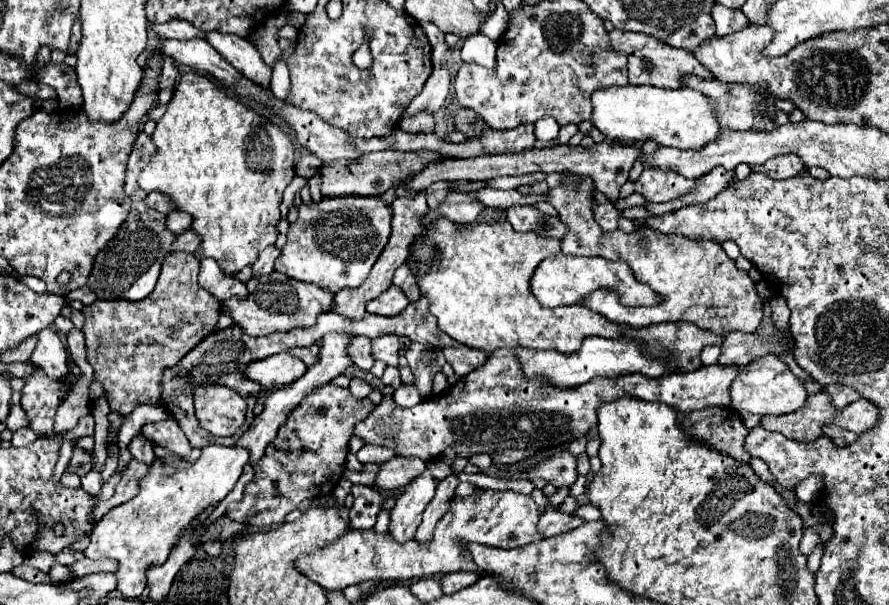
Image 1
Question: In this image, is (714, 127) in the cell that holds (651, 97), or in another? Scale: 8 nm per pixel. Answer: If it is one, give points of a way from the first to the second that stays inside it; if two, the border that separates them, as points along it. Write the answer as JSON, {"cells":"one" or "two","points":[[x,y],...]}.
{"cells":"one","points":[[666,98]]}

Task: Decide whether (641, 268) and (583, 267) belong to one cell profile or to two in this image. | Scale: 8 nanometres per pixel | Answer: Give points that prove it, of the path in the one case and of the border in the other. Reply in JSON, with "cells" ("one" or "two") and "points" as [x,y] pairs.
{"cells":"two","points":[[658,304],[662,302],[663,296],[656,294],[648,285],[638,282],[626,262],[616,261]]}

